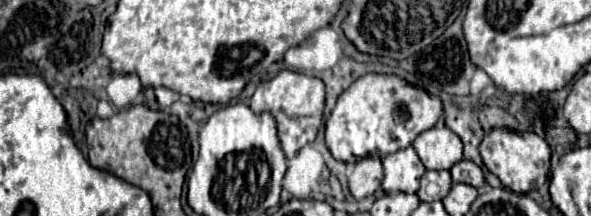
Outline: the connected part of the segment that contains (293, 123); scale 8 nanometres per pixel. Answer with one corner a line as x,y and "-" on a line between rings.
282,70
268,82
262,82
254,96
250,98
250,108
260,112
270,112
278,124
278,138
286,156
294,156
302,146
310,144
316,138
316,132
322,124
322,114
325,108
325,85
316,76
306,76
300,72

